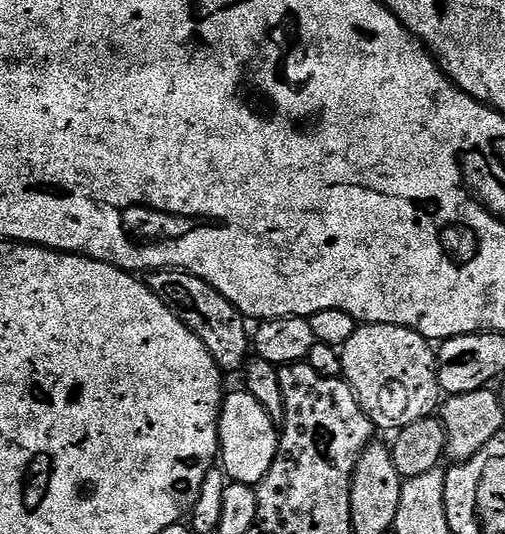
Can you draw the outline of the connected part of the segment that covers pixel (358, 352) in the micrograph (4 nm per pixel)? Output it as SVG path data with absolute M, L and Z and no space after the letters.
M360 324L353 331L349 343L341 350L343 358L343 380L351 386L359 405L367 413L376 430L391 429L398 431L409 427L409 423L417 423L421 419L432 416L440 408L441 390L439 387L439 371L437 353L432 342L412 329L400 325Z

